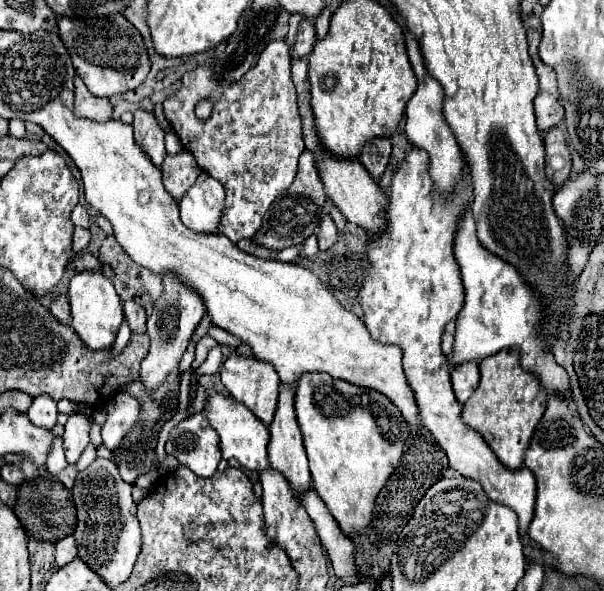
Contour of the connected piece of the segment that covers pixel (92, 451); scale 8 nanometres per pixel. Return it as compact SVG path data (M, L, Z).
M91 444L91 446L81 454L81 458L79 458L79 462L75 464L75 468L77 468L77 470L85 470L95 458L97 458L97 446Z

